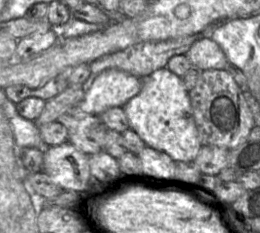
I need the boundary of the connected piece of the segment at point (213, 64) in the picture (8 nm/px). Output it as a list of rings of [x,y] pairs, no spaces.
[[[200,36],[186,53],[194,68],[201,71],[228,69],[230,64],[221,47],[210,37]]]

